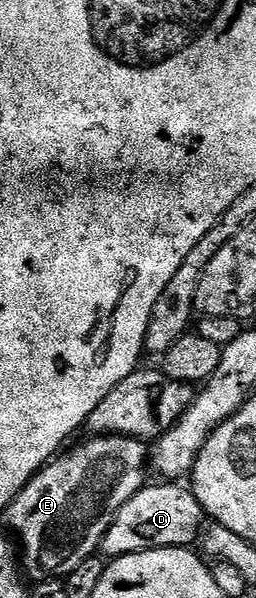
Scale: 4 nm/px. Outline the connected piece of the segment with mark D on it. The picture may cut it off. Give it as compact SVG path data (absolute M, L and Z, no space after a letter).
M176 481L156 482L160 483L153 487L152 484L145 485L141 491L134 493L134 497L130 497L130 501L126 501L126 505L122 505L122 509L118 509L118 517L114 517L110 529L106 529L106 537L100 542L100 551L109 560L139 551L167 547L191 548L201 538L206 516L195 493Z

